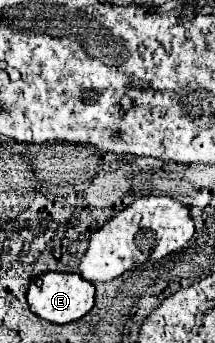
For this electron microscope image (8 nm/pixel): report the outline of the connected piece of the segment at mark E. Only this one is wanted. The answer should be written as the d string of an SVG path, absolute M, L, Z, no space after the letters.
M46 272L46 274L42 274L42 286L30 284L26 298L28 298L30 310L36 316L40 316L48 322L66 324L66 322L74 322L74 320L82 318L94 306L94 286L90 282L86 282L80 274Z

